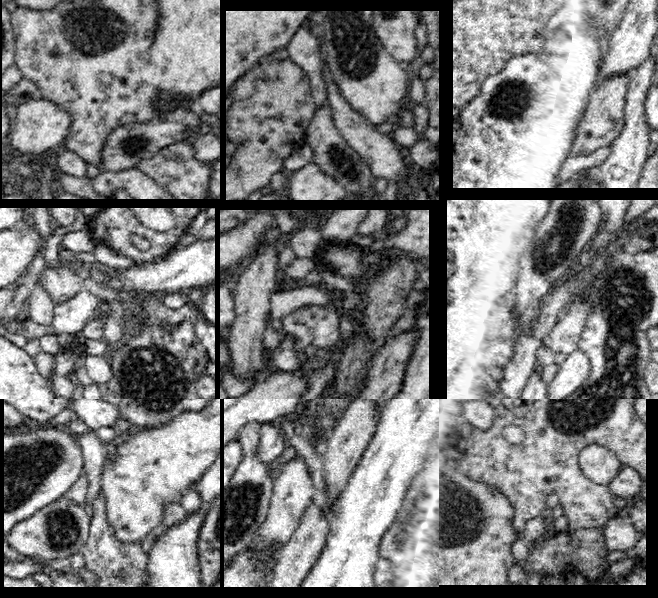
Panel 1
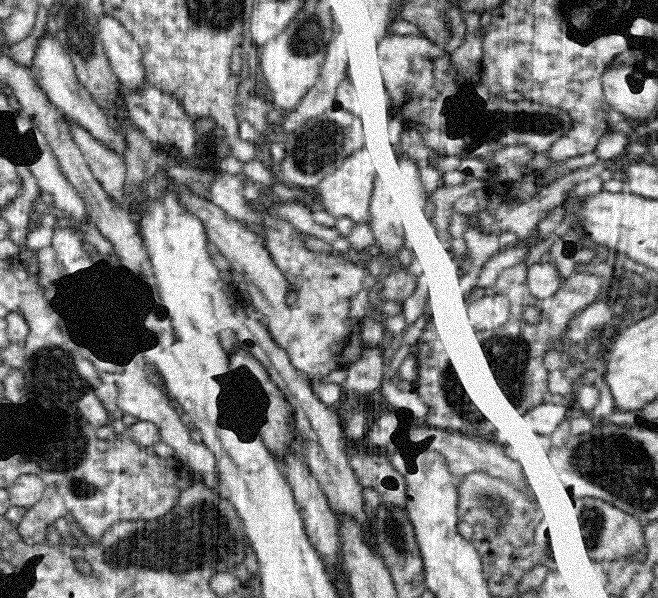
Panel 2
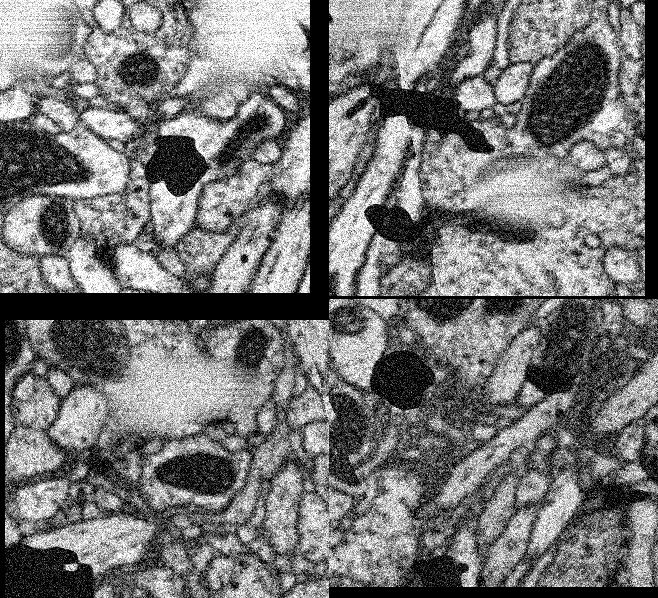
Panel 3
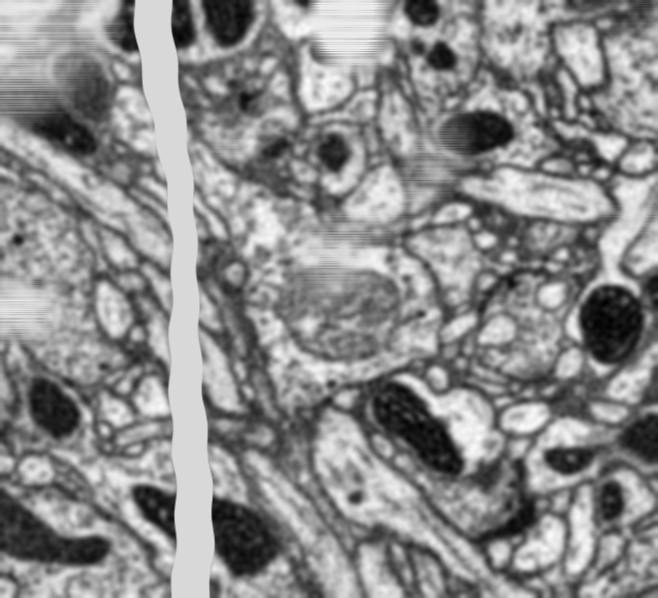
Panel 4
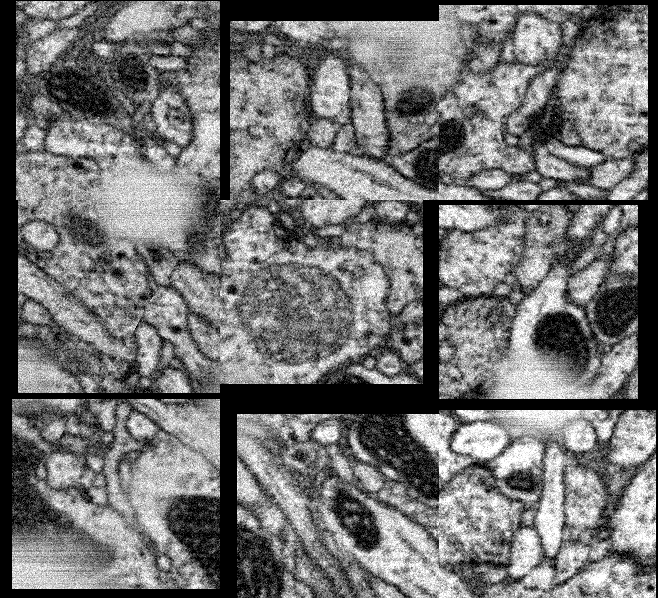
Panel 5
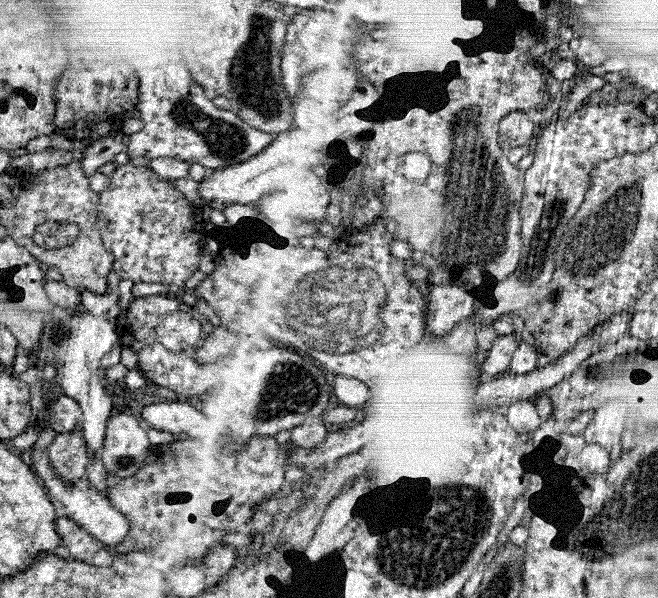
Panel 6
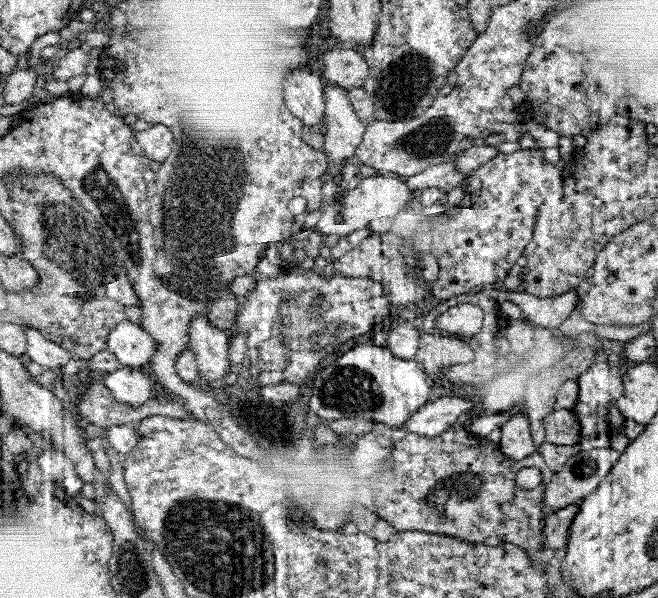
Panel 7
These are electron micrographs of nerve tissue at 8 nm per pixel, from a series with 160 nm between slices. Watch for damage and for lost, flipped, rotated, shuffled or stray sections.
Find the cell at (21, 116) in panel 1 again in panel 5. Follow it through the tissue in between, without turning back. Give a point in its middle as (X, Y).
(535, 39)

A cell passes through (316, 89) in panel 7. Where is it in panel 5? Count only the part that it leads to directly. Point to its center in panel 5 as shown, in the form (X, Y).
(362, 182)

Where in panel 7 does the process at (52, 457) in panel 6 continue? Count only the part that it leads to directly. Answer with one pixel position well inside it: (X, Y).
(561, 428)

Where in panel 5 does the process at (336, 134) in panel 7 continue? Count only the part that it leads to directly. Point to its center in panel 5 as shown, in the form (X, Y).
(330, 97)

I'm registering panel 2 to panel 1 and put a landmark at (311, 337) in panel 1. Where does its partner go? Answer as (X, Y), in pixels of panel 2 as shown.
(309, 332)

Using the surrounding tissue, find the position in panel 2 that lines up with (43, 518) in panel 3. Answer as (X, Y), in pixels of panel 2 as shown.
(632, 181)

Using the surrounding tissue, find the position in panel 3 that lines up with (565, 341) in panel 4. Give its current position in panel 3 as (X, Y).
(97, 51)

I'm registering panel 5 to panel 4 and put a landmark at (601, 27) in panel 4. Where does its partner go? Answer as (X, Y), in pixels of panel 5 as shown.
(575, 45)

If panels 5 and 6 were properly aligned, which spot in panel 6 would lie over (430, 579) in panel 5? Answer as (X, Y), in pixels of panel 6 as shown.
(238, 542)

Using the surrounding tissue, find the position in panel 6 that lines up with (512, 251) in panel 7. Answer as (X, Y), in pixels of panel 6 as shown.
(129, 257)

